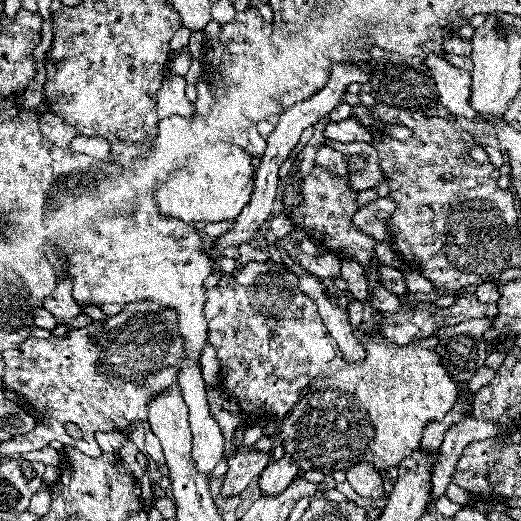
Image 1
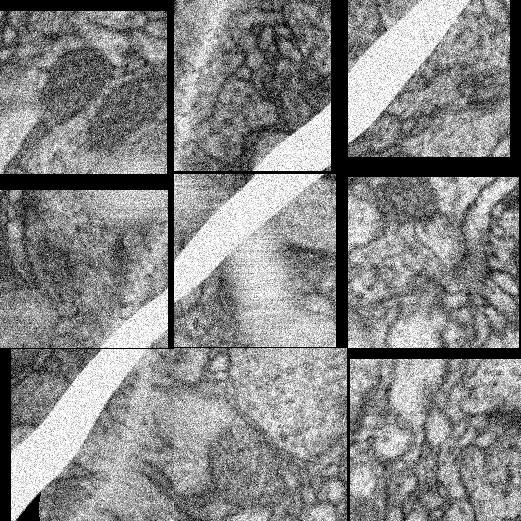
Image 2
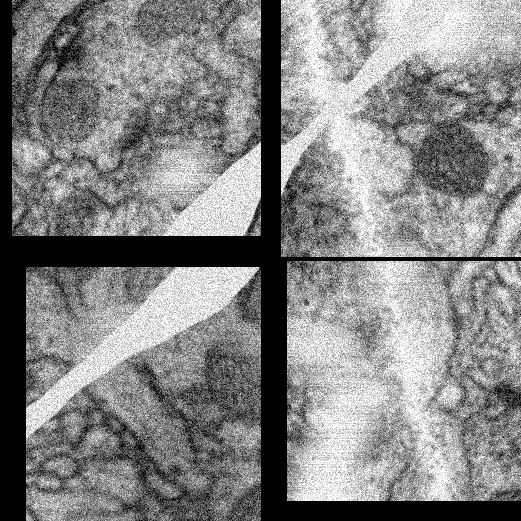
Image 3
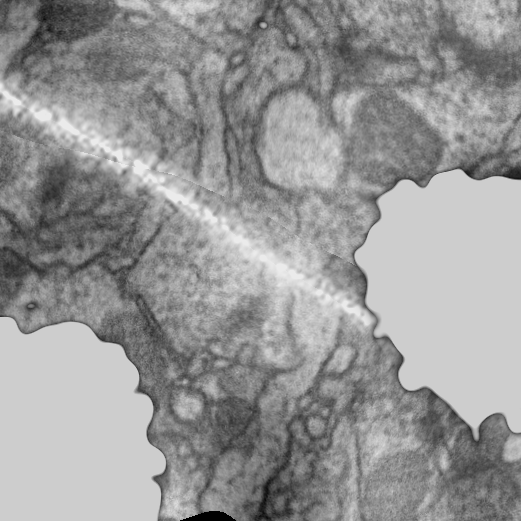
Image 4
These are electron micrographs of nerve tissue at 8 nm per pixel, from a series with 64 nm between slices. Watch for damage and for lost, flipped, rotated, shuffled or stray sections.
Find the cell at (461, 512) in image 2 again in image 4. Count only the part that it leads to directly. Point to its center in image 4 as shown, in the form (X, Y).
(332, 465)

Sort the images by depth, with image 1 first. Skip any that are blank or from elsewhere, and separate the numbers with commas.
1, 4, 3, 2

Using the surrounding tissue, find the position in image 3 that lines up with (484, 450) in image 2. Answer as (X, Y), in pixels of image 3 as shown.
(493, 420)

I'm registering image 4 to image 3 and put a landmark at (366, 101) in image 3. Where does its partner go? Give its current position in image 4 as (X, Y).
(303, 60)

